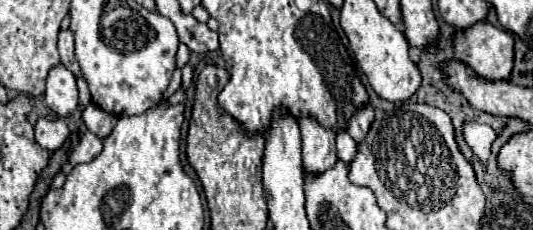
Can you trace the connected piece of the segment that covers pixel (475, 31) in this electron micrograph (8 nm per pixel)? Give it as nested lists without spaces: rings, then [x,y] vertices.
[[[480,21],[466,31],[456,31],[454,55],[458,61],[462,61],[488,81],[508,81],[514,67],[514,35],[490,25],[488,21]]]

